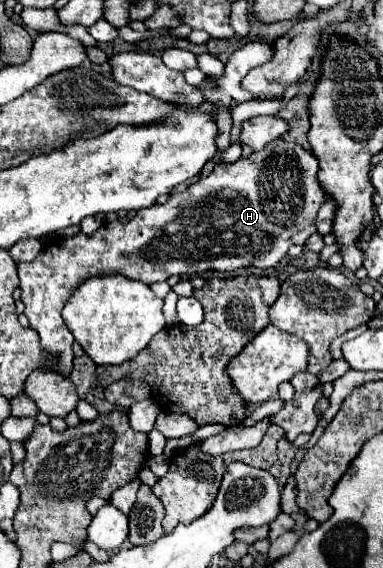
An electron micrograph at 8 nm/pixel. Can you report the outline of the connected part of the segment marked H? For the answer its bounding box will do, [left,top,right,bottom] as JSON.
[18,138,326,378]

